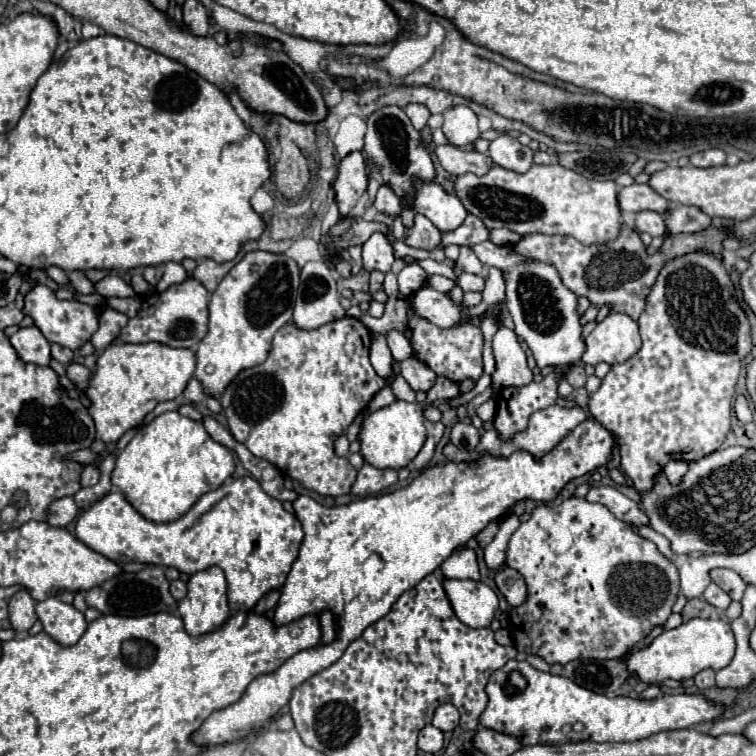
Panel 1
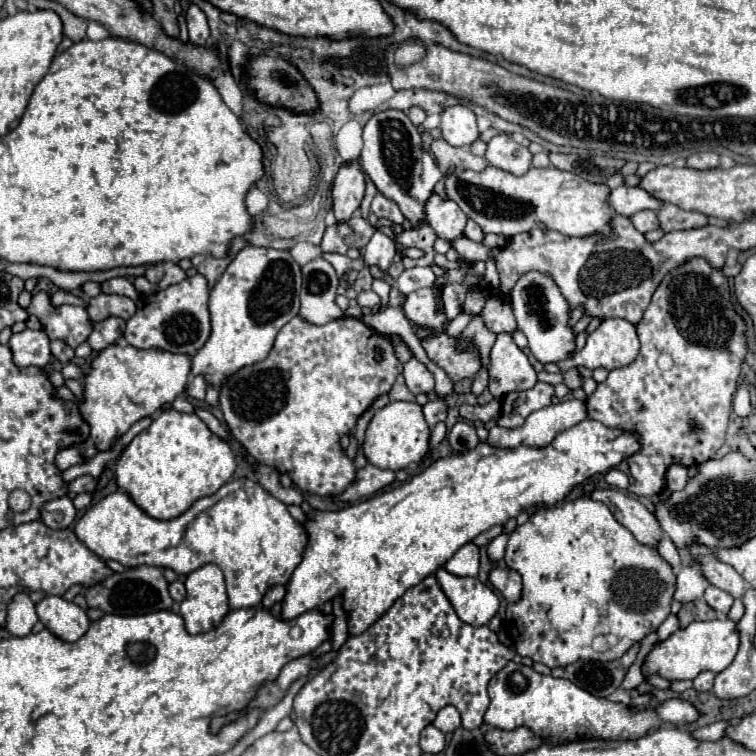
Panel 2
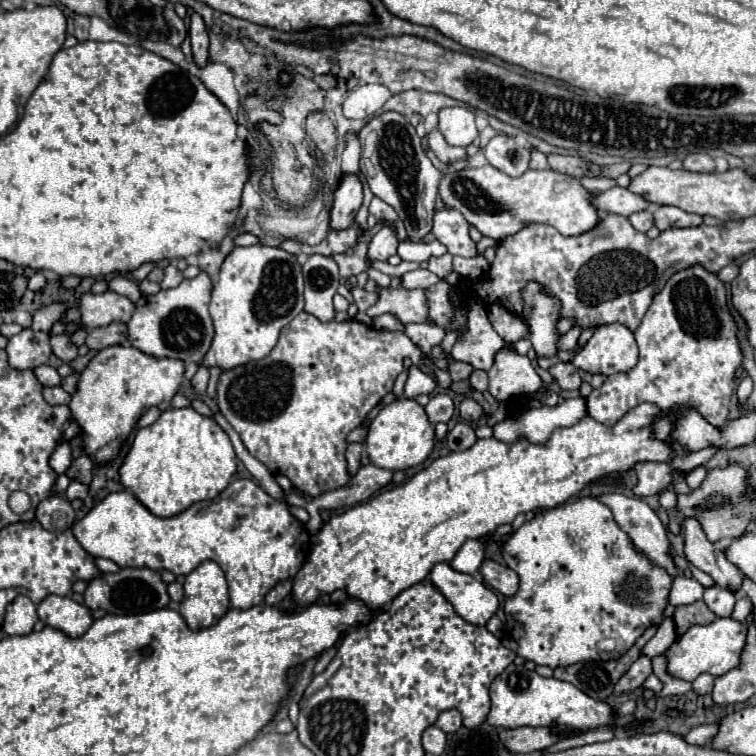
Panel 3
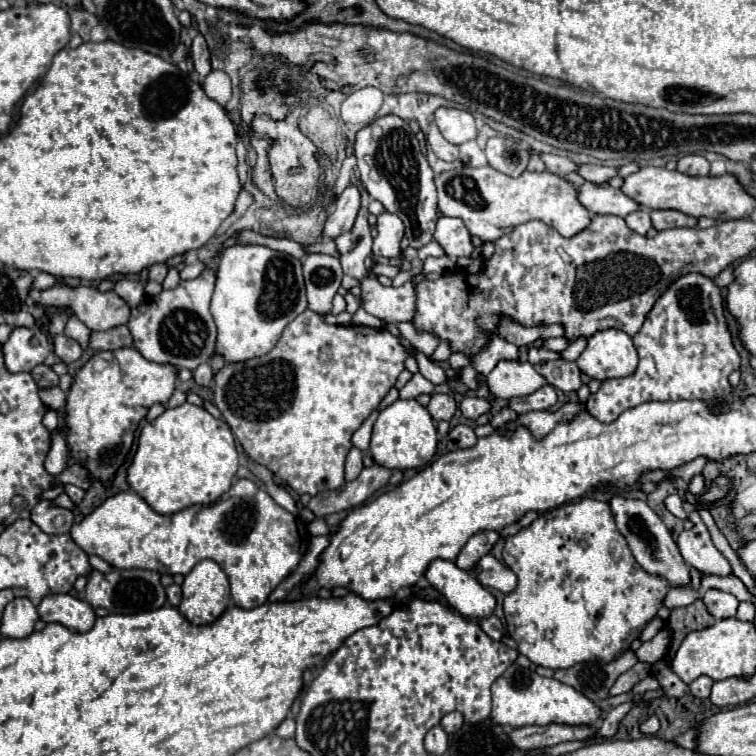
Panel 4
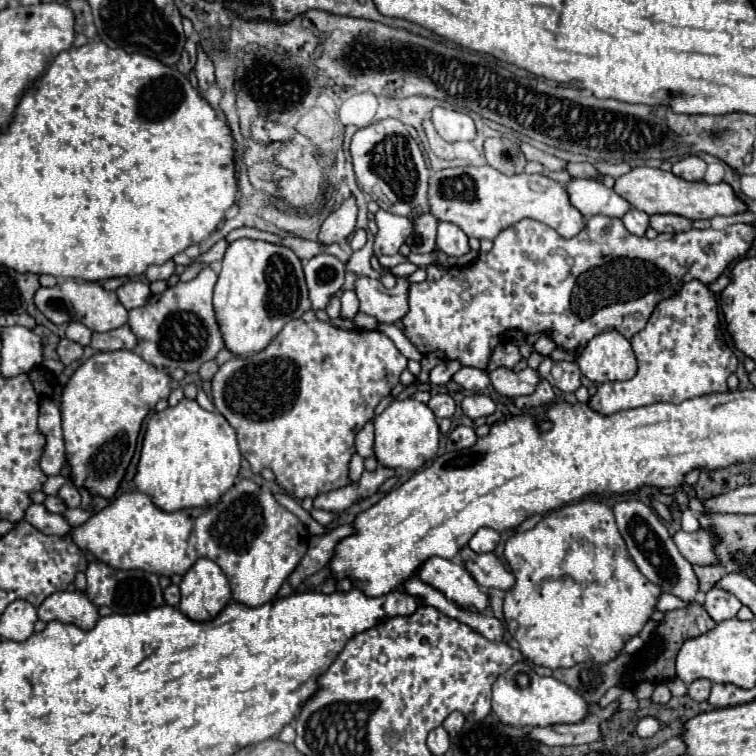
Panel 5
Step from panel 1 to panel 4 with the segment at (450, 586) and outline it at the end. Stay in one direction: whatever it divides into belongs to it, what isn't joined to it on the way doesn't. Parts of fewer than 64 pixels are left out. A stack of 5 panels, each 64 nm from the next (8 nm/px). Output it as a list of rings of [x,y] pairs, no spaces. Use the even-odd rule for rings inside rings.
[[[434,560],[426,570],[426,580],[456,612],[468,620],[488,618],[496,608],[496,598],[490,590],[450,560]]]

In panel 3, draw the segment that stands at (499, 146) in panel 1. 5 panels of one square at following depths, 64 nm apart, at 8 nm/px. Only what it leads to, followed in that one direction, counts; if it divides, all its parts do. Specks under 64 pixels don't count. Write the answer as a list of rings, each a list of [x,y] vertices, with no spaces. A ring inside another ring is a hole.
[[[498,134],[484,148],[486,160],[508,176],[522,176],[528,170],[530,150],[518,146],[514,138]]]

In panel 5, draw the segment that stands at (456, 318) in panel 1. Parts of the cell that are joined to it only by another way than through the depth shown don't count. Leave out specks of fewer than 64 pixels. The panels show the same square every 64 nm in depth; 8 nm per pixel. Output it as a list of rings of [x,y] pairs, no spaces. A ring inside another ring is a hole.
[[[360,276],[356,280],[356,294],[360,312],[374,316],[378,322],[398,322],[408,314],[408,288],[410,282],[398,276],[394,288],[384,288],[380,280]]]

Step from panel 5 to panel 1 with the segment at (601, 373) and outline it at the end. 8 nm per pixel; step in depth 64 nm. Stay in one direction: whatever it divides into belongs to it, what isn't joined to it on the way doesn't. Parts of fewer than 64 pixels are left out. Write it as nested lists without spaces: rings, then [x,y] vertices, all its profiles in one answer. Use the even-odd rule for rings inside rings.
[[[610,312],[596,328],[586,336],[586,352],[582,356],[584,364],[616,364],[624,362],[640,350],[638,322],[628,314]]]

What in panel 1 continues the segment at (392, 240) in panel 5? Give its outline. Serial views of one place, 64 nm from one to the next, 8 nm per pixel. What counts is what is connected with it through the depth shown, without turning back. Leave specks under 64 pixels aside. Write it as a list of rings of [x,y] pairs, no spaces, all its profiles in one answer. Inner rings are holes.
[[[374,232],[362,246],[364,270],[388,272],[394,262],[394,250],[382,232]]]

